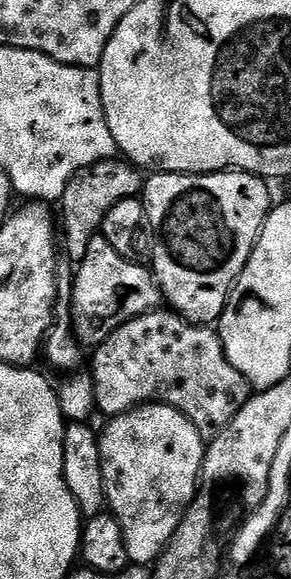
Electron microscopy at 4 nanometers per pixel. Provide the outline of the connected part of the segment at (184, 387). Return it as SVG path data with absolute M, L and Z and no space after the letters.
M154 310L127 321L95 349L91 364L92 360L97 410L112 418L150 402L170 404L193 423L195 430L199 430L202 440L206 442L215 439L232 422L235 414L251 395L251 389L243 374L239 374L235 366L231 366L220 335L204 324L190 324L172 310Z

